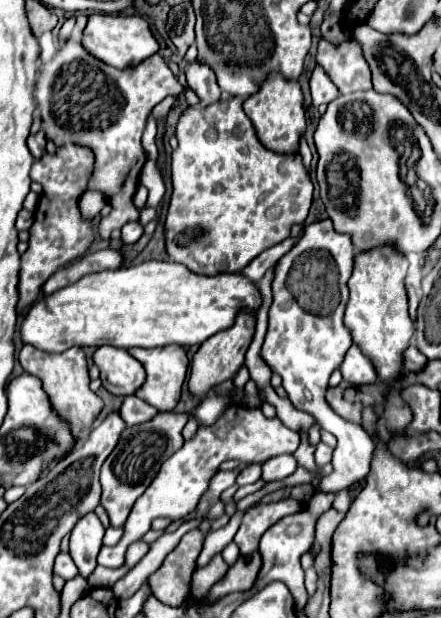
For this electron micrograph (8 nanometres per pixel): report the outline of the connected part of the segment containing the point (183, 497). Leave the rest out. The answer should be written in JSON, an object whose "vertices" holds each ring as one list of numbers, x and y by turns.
{"vertices":[[240,406,228,408,226,414,214,426,198,428,196,436,190,442,184,442,180,452,176,452,172,458,168,458,162,464,158,476,152,480,152,484,134,504,124,524,124,538,112,548,102,546,98,554,98,564,108,568,124,566,128,546,140,540,150,530,150,522,154,518,180,520,188,512,192,512,198,504,198,498,208,488,210,478,218,472,218,466,224,460,240,460,244,464,264,464,274,456,294,454,298,446,300,446,300,434,294,430,288,430,278,418,266,418,260,408,254,408,254,410,246,410]]}

